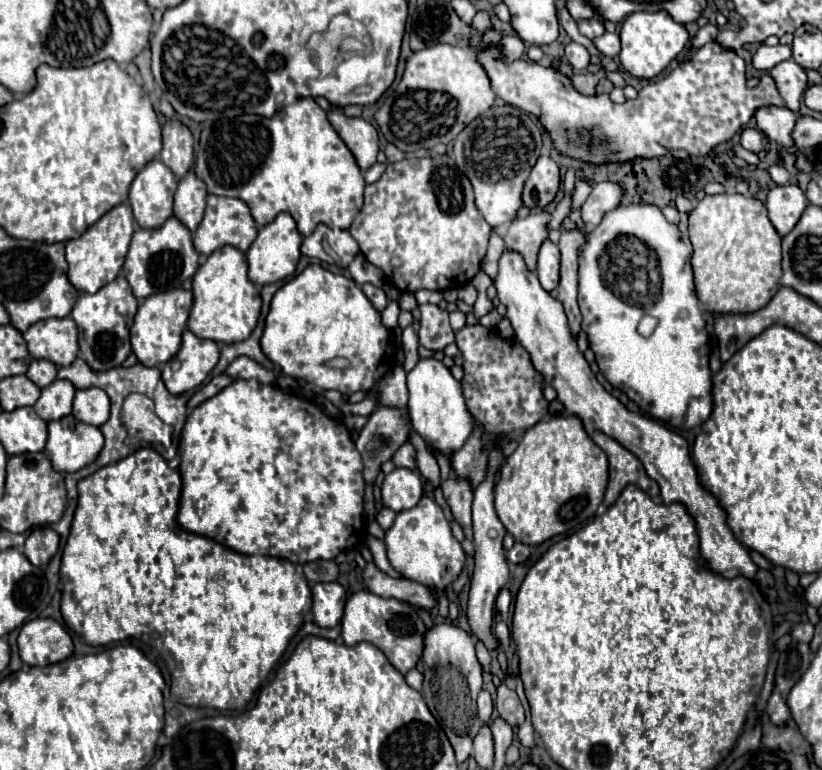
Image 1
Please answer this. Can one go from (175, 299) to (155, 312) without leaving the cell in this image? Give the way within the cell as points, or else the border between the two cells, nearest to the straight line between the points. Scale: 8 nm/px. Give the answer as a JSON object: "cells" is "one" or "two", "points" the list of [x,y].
{"cells":"one","points":[[167,309]]}

